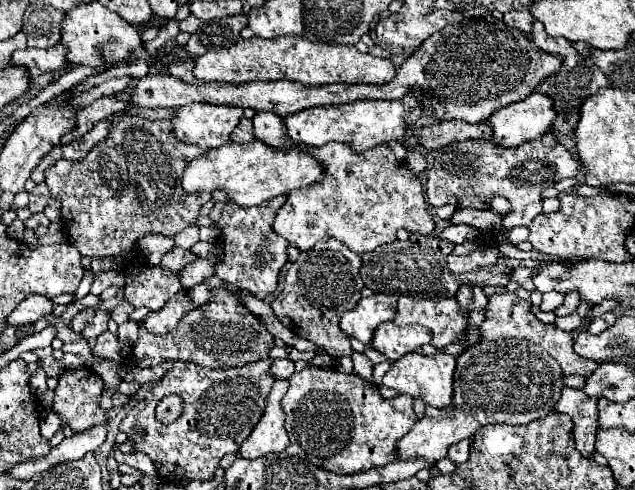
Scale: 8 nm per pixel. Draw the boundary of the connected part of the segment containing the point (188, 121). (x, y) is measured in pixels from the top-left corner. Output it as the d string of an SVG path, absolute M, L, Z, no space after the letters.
M190 103L174 109L172 133L176 139L196 145L202 151L220 147L230 141L230 133L242 117L240 107L210 105L210 103Z

